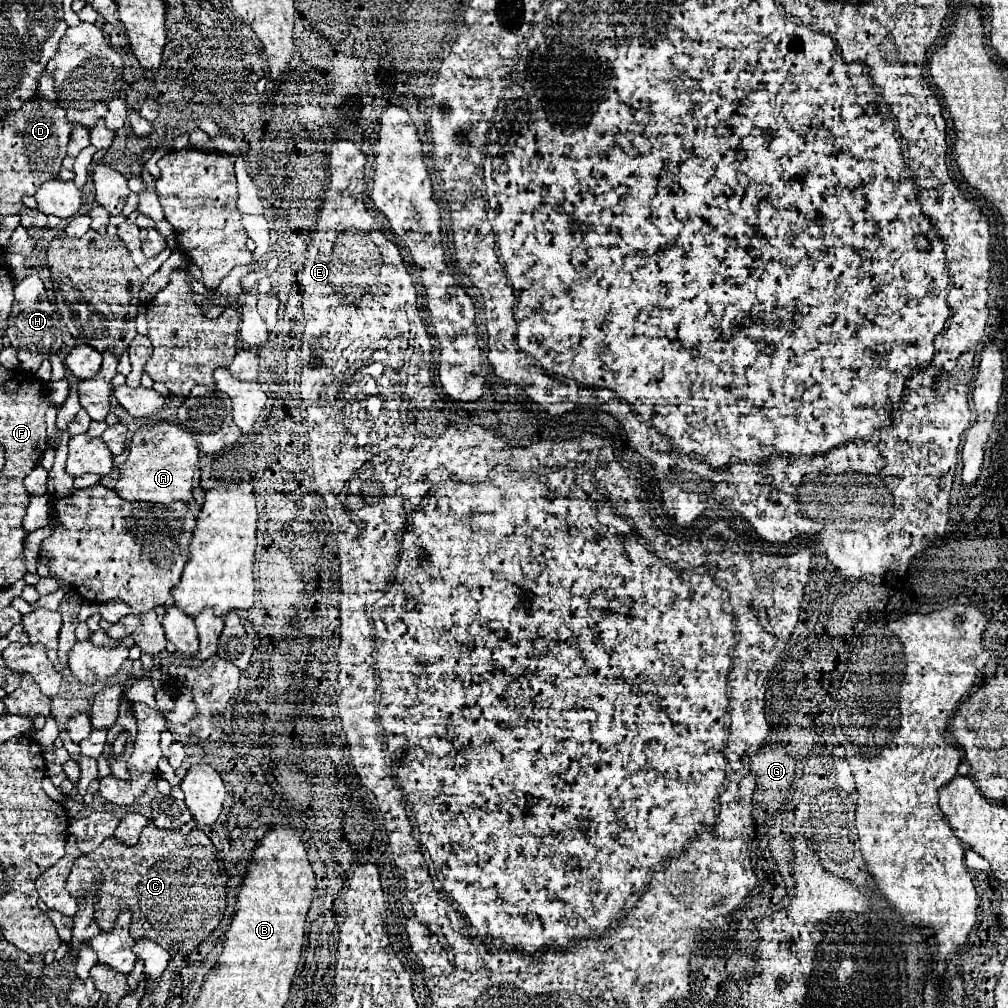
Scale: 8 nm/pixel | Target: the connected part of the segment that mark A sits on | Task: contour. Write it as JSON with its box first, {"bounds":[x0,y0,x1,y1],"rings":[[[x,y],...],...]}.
{"bounds":[114,422,200,502],"rings":[[[168,422],[142,426],[130,440],[130,454],[120,466],[120,480],[116,482],[114,490],[128,502],[188,502],[192,498],[192,476],[198,456],[200,450],[196,440],[182,426]]]}

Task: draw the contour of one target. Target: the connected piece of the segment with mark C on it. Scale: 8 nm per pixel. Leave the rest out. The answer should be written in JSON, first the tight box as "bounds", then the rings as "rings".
{"bounds":[66,820,254,956],"rings":[[[152,820],[142,830],[138,844],[120,844],[114,836],[104,840],[96,850],[82,854],[66,880],[68,894],[78,902],[88,894],[96,898],[94,920],[102,931],[110,931],[120,910],[132,912],[130,936],[148,934],[168,948],[172,956],[192,954],[214,932],[220,936],[228,900],[236,900],[248,874],[248,858],[254,848],[230,844],[230,826],[202,826],[194,820],[178,830],[160,830]]]}

